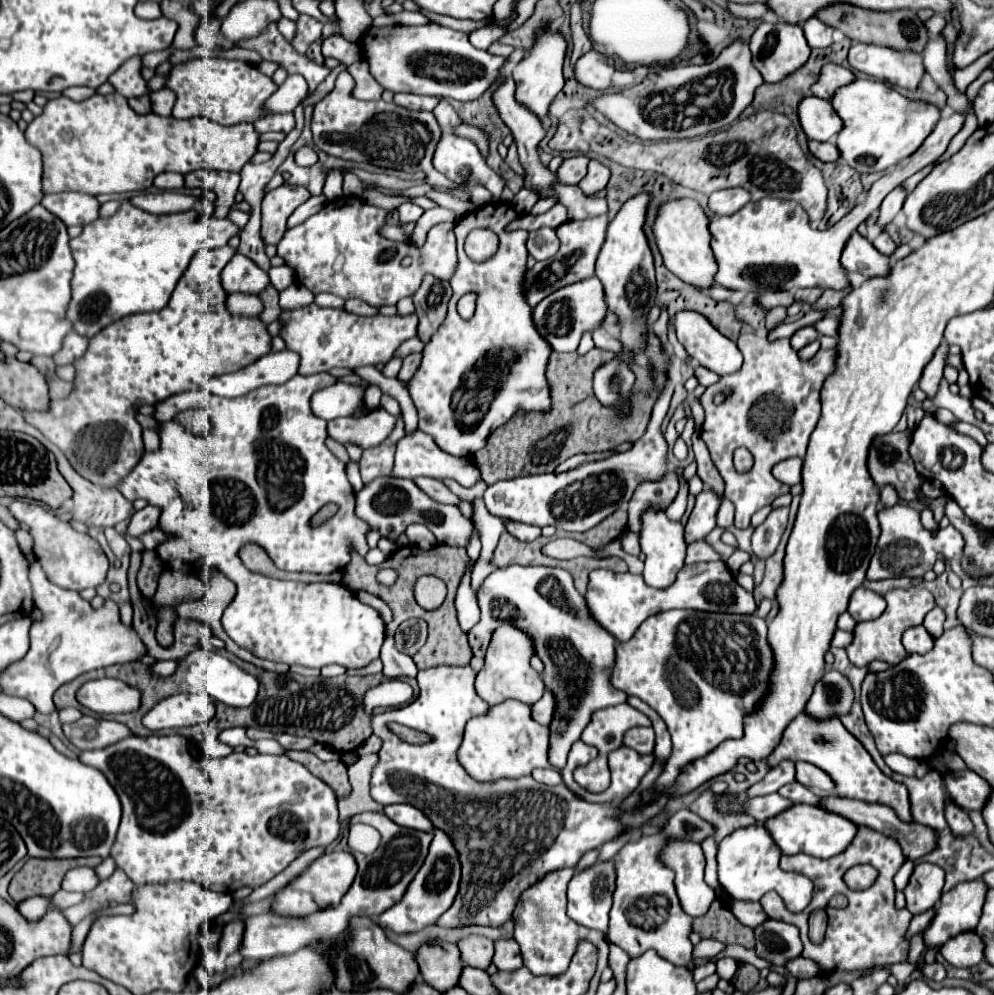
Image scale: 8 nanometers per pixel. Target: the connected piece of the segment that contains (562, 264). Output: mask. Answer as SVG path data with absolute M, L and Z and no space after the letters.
M597 216L597 218L587 218L587 220L579 220L579 222L565 222L557 228L557 236L561 240L561 248L559 254L555 254L553 258L545 260L545 262L537 262L533 268L527 268L527 274L523 278L523 294L525 300L531 308L535 308L545 296L549 296L551 292L591 278L595 274L595 260L597 254L605 242L605 230L607 230L607 216Z

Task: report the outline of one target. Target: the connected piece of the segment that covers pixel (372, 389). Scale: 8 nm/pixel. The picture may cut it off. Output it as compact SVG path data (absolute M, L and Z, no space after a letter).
M370 385L364 395L365 404L369 410L374 410L380 405L382 391L377 385Z

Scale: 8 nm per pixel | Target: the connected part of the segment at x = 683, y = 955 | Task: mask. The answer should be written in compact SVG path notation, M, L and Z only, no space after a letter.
M679 810L669 818L667 826L661 832L653 836L641 836L623 846L623 850L615 856L617 890L613 896L613 908L607 928L607 940L611 944L625 950L629 958L639 958L647 950L655 950L661 958L669 960L675 966L687 966L691 962L693 944L689 940L689 934L693 932L693 918L681 910L673 886L673 872L657 860L657 854L667 836L701 842L711 834L711 826L705 824L705 820L695 816L691 810Z

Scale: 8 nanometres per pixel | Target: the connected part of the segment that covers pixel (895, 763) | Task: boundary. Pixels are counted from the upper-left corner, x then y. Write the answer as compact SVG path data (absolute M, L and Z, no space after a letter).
M889 754L889 756L883 756L883 760L893 772L899 772L905 776L925 776L929 770L927 762L919 762L915 758L907 758L903 754Z

